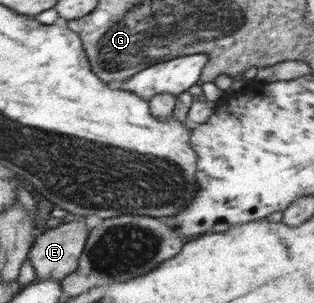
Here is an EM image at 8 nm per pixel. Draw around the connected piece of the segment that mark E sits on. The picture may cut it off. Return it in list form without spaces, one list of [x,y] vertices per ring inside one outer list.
[[[80,217],[40,234],[33,241],[27,257],[35,269],[36,280],[60,282],[69,273],[75,272],[86,237],[88,228],[84,218]]]

